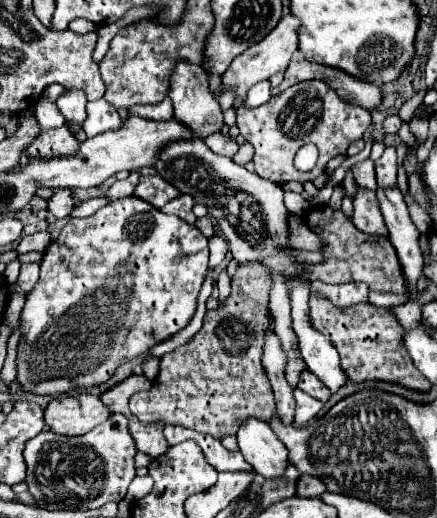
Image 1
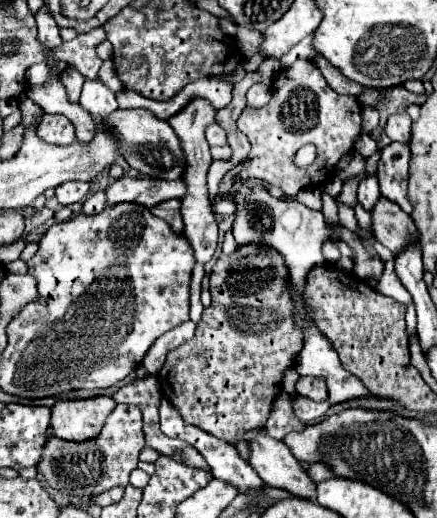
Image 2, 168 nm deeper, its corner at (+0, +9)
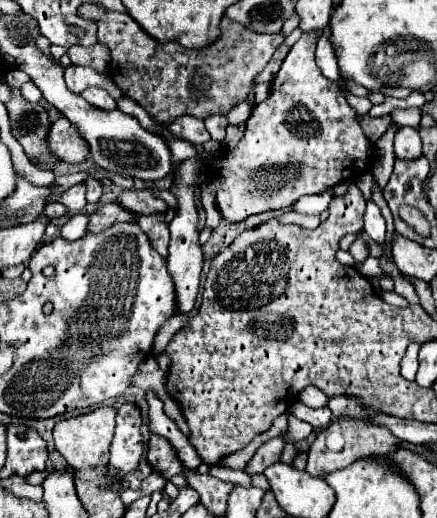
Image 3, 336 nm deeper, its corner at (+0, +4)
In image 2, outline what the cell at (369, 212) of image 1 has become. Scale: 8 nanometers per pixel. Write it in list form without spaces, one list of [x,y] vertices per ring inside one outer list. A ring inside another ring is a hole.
[[[379,198],[371,210],[371,230],[373,236],[387,246],[393,254],[417,240],[417,228],[409,214],[405,214],[395,202]]]

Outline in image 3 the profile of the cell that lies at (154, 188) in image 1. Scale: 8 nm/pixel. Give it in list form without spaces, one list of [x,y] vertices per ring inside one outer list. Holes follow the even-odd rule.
[[[105,203],[89,217],[87,233],[101,233],[105,231],[105,227],[113,227],[115,223],[125,223],[129,219],[133,219],[129,211],[125,211],[117,203]]]

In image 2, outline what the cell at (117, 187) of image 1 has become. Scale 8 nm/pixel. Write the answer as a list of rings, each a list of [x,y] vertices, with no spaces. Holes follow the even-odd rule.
[[[99,190],[95,194],[91,194],[85,202],[83,202],[83,214],[97,214],[105,208],[105,190]]]

